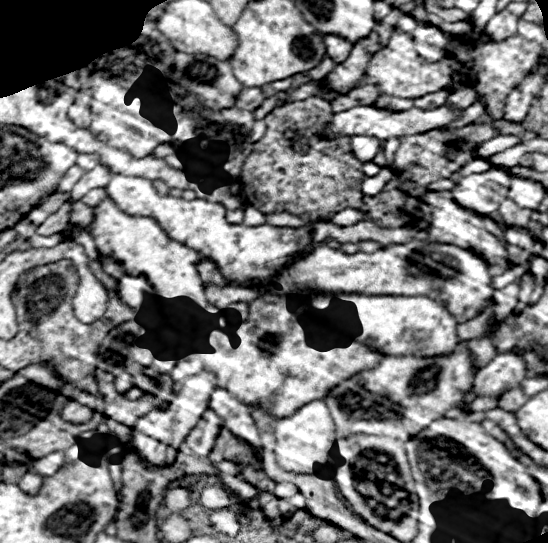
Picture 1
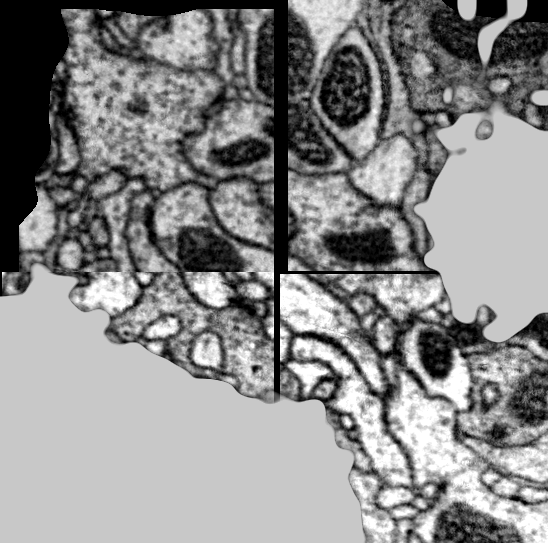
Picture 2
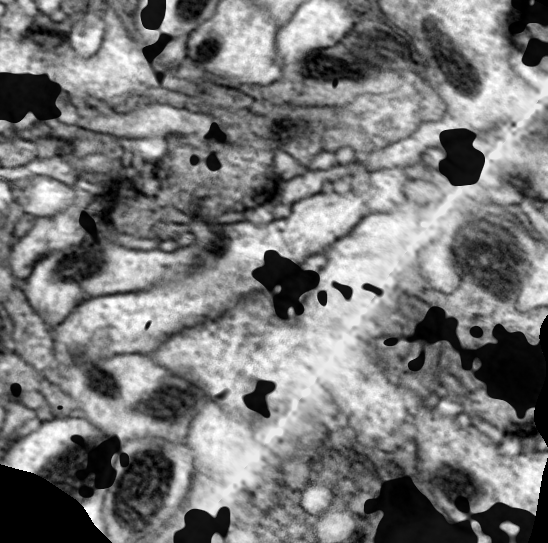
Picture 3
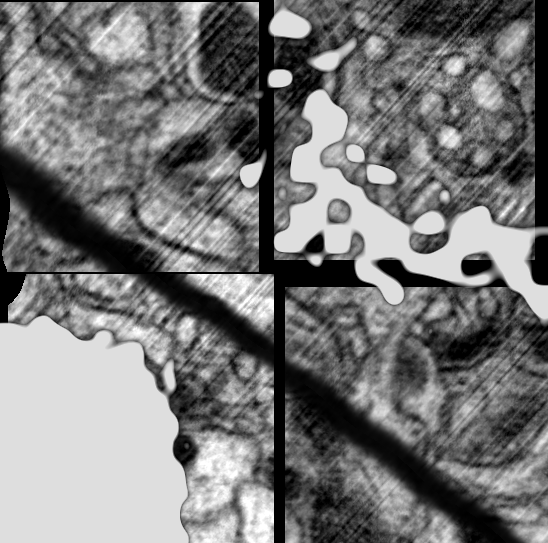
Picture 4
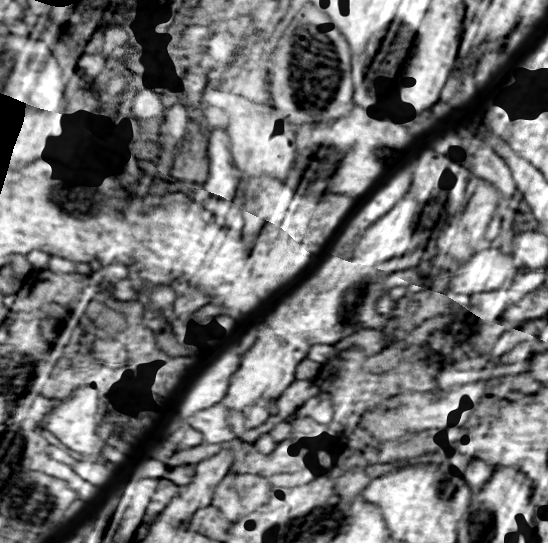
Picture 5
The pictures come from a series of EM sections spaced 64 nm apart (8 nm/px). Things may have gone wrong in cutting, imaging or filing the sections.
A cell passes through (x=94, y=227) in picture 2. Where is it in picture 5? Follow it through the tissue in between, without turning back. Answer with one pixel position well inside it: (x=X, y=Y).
(x=485, y=164)

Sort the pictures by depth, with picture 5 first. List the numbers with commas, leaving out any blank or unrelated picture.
5, 3, 1, 4, 2

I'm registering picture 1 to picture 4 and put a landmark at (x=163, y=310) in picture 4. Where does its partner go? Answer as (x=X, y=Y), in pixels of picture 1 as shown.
(x=394, y=148)

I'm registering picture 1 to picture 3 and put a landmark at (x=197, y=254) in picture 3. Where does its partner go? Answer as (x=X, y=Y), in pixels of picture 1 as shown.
(x=322, y=257)

